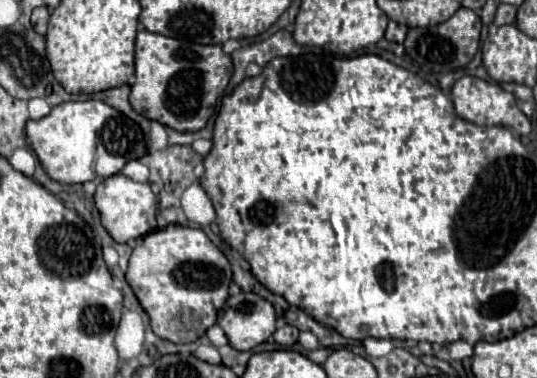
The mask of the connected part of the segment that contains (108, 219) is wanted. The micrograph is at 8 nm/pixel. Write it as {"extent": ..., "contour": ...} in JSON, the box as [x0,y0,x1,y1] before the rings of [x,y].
{"extent":[95,174,159,242],"contour":[[[115,174],[115,178],[105,178],[99,182],[95,192],[95,206],[101,216],[101,224],[113,236],[115,242],[129,242],[139,236],[145,236],[155,230],[155,214],[159,208],[157,196],[151,190],[149,182],[135,182],[123,174]]]}

